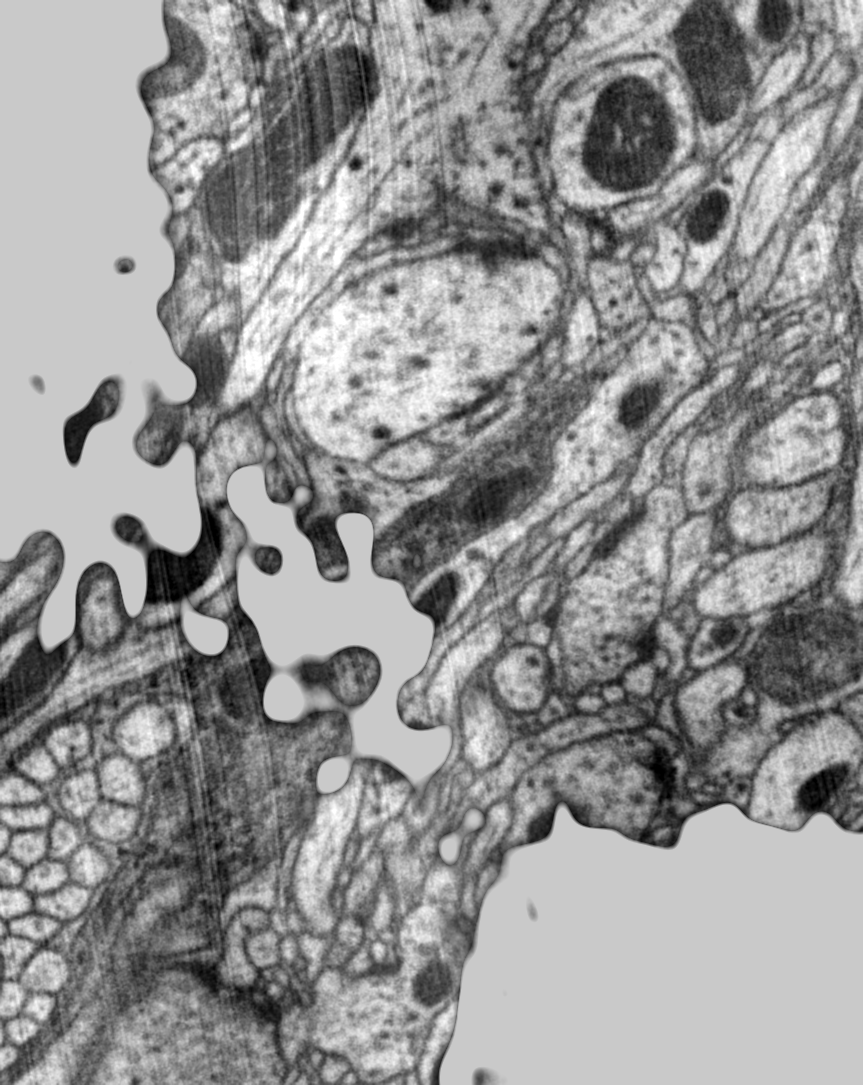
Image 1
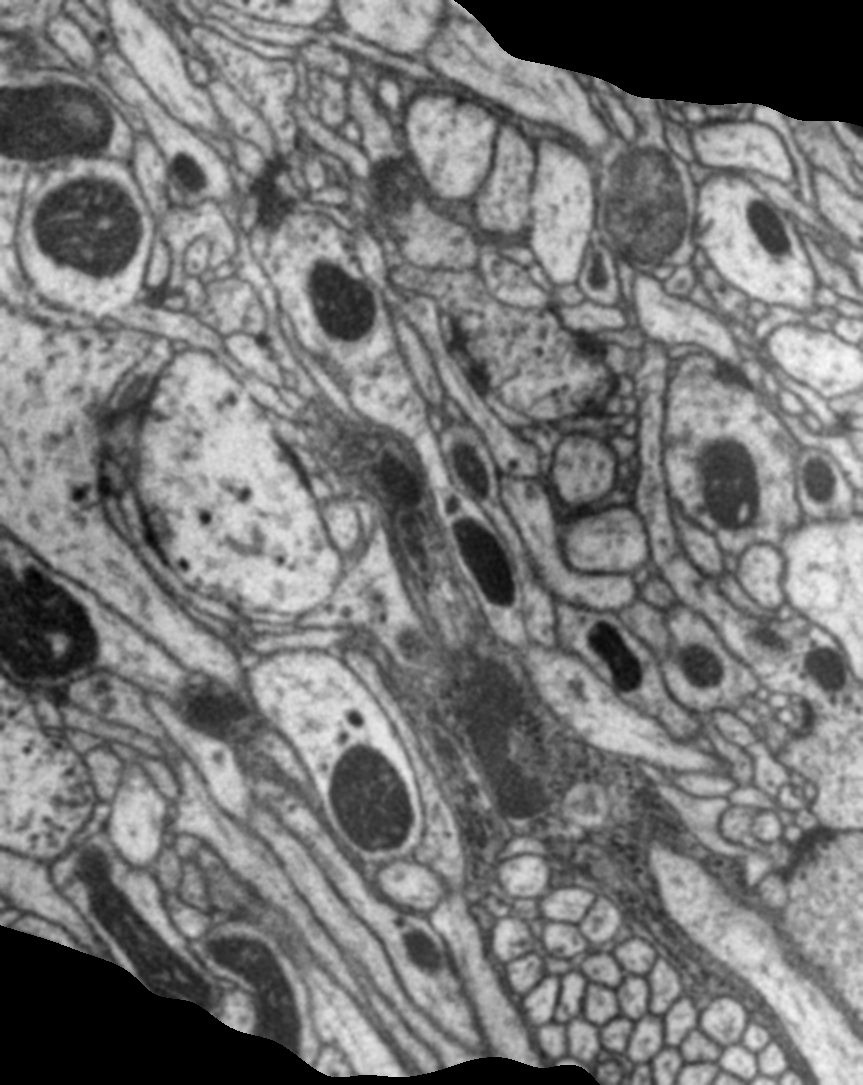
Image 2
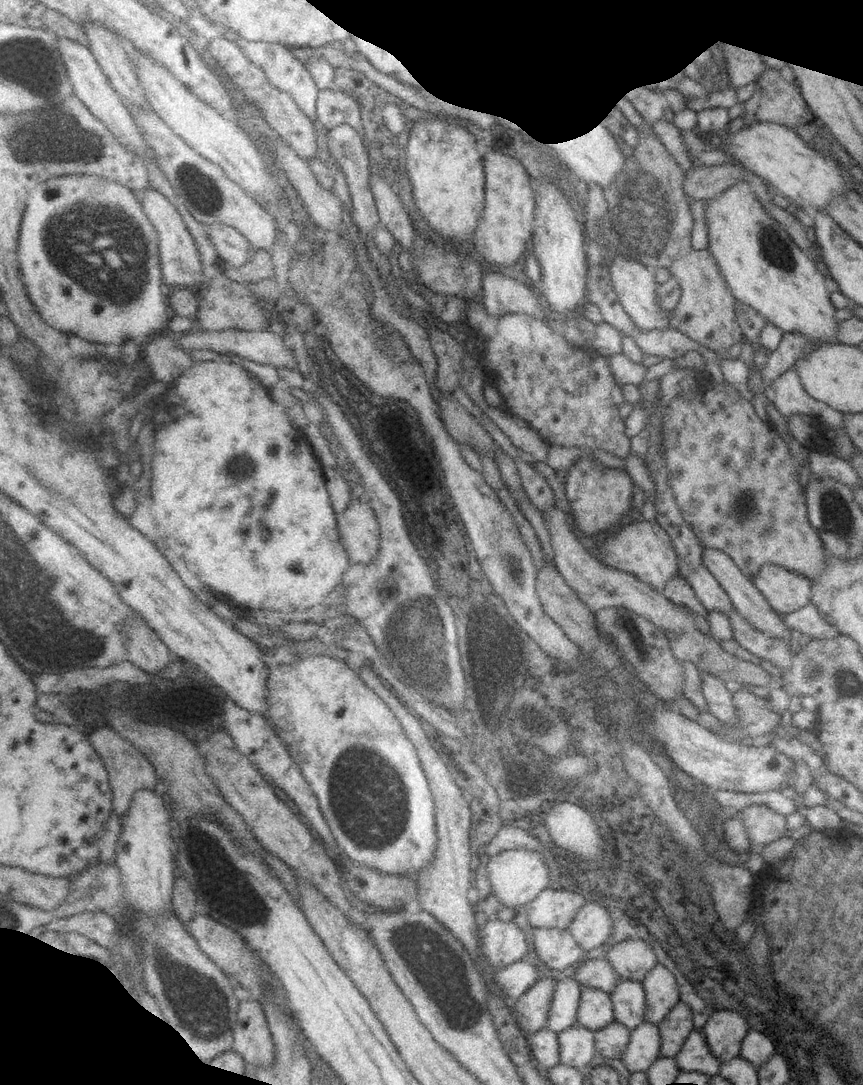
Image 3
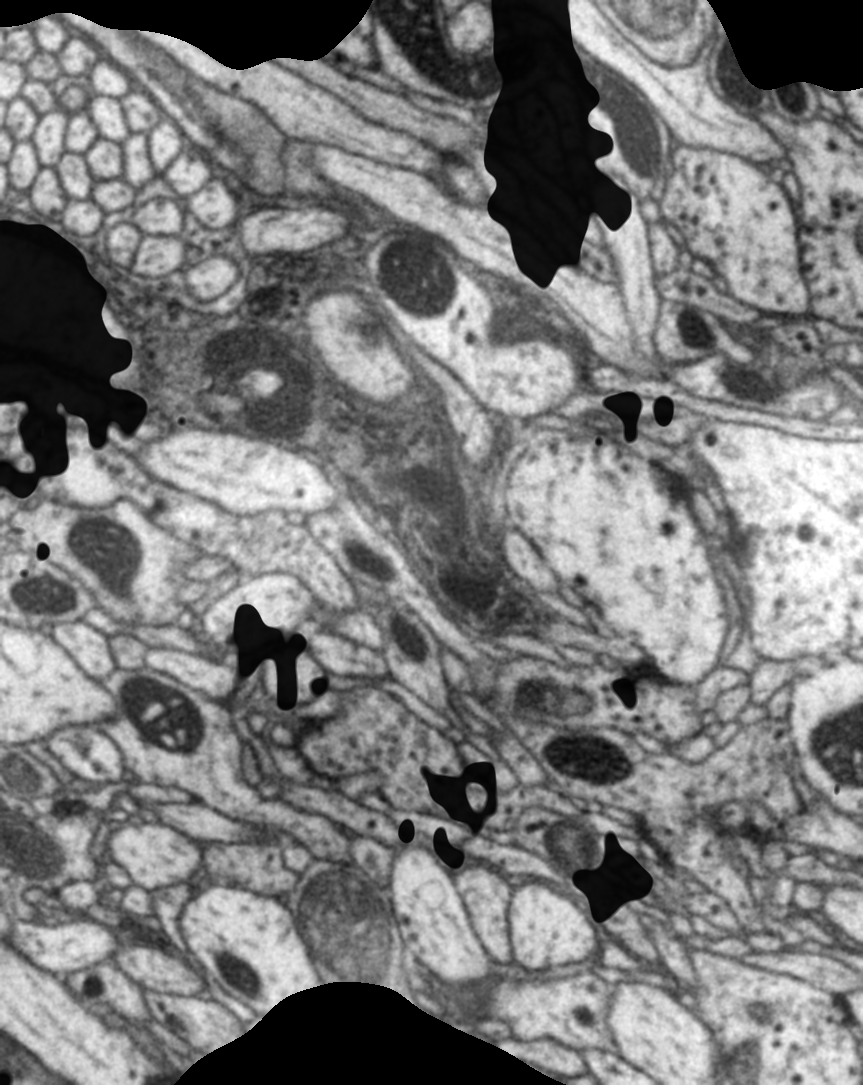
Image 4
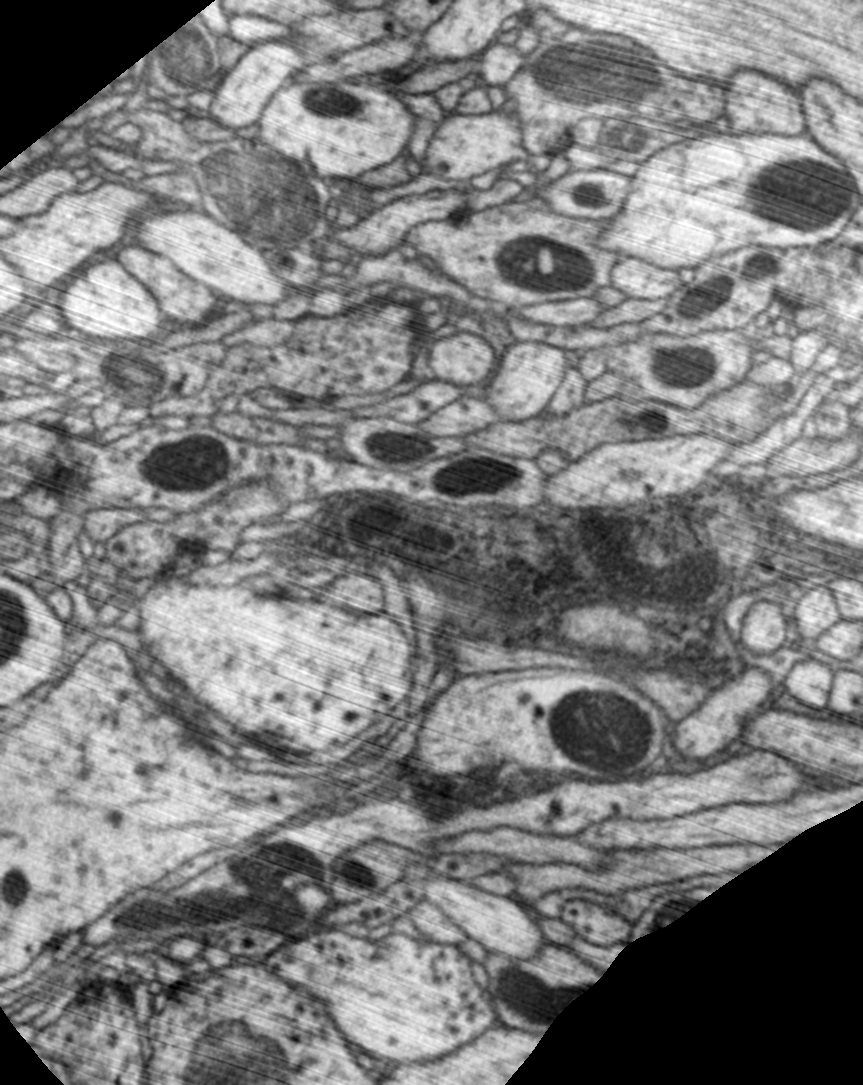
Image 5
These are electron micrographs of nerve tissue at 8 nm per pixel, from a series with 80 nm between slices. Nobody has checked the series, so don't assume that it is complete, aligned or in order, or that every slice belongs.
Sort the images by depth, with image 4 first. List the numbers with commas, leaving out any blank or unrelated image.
4, 5, 2, 1, 3

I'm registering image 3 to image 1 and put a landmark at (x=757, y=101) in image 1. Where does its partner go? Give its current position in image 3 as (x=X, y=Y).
(x=98, y=101)

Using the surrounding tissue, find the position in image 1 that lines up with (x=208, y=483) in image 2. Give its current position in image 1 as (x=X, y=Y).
(x=424, y=328)

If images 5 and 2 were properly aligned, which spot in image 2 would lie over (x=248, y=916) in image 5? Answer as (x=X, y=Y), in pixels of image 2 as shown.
(x=0, y=619)

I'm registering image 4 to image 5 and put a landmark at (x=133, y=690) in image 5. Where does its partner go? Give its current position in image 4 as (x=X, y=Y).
(x=768, y=599)

